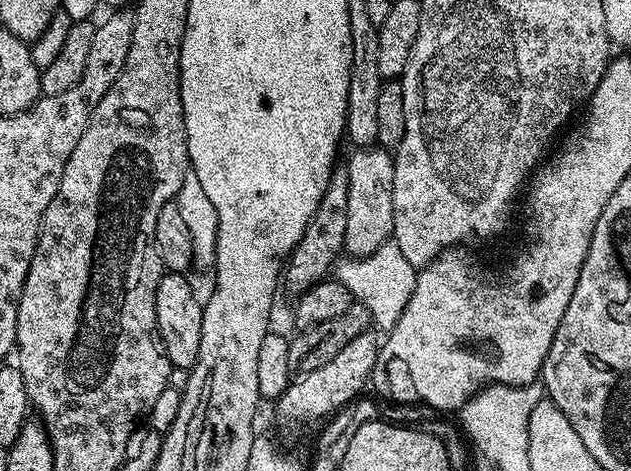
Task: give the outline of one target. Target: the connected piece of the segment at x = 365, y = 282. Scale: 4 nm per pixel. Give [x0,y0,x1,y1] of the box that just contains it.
[333,241,416,333]

